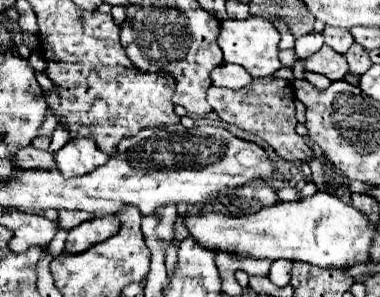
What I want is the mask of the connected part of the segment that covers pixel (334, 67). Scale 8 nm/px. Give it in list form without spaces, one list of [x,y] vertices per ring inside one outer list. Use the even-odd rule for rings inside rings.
[[[323,45],[317,53],[313,53],[307,59],[299,59],[301,65],[305,67],[305,71],[313,71],[313,73],[321,73],[325,77],[329,77],[331,81],[339,81],[345,77],[345,73],[349,71],[347,61],[343,55],[339,55],[337,51],[333,51],[329,45]]]

